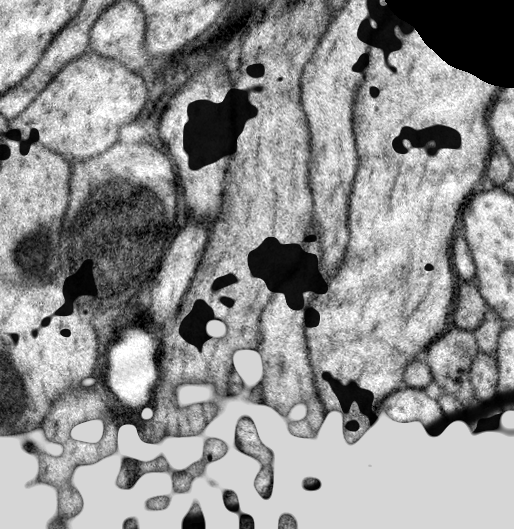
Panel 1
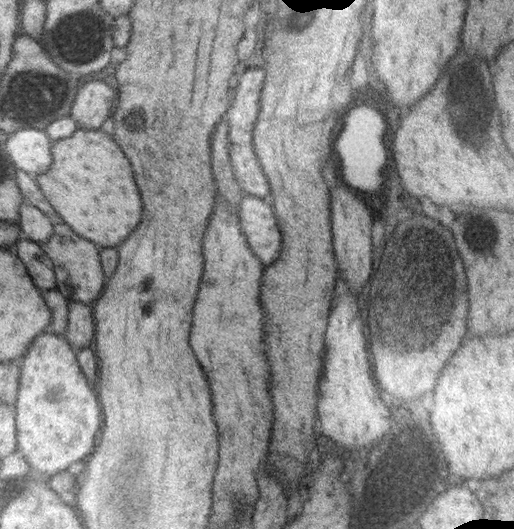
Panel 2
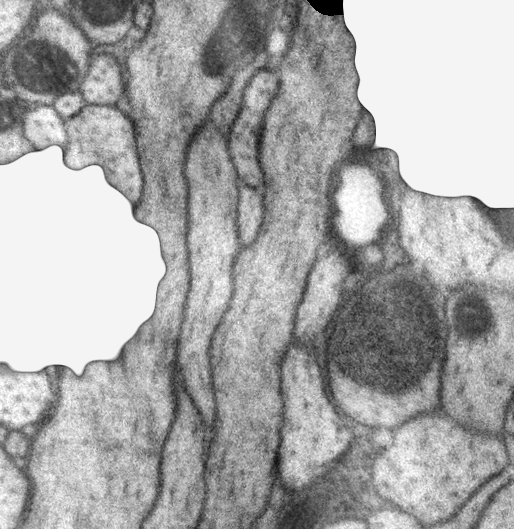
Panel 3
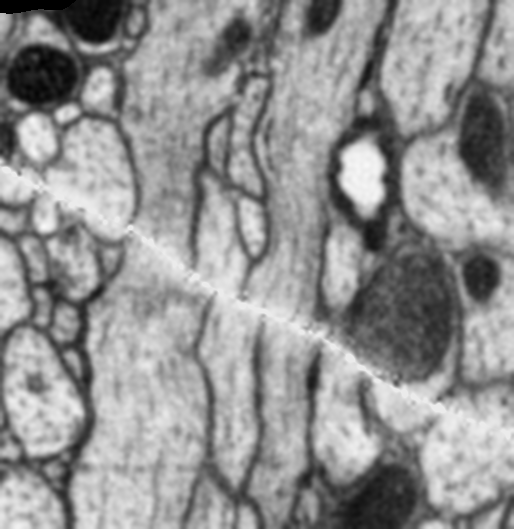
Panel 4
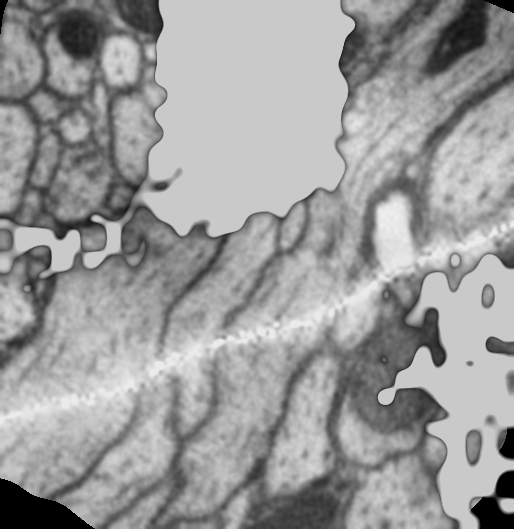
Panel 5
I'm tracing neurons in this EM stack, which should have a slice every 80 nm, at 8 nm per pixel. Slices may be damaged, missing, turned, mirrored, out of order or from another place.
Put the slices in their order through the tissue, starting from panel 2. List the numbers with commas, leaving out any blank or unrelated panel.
2, 4, 5, 3, 1

